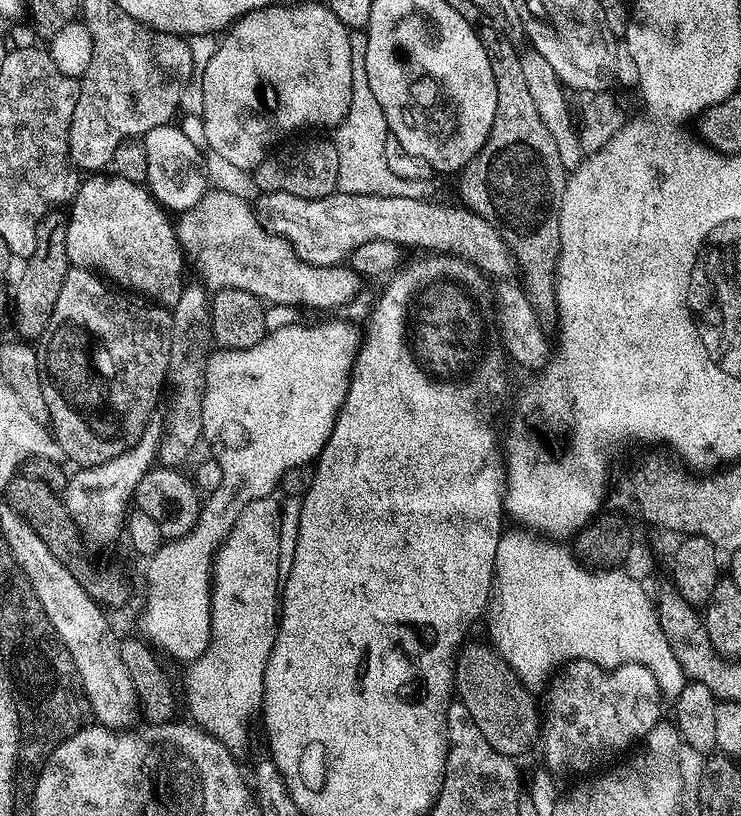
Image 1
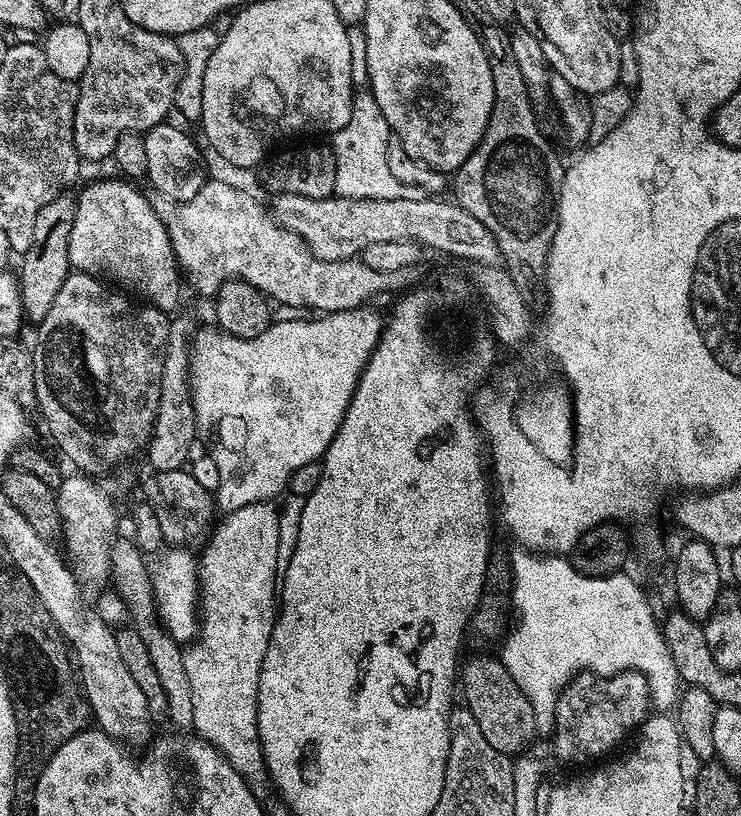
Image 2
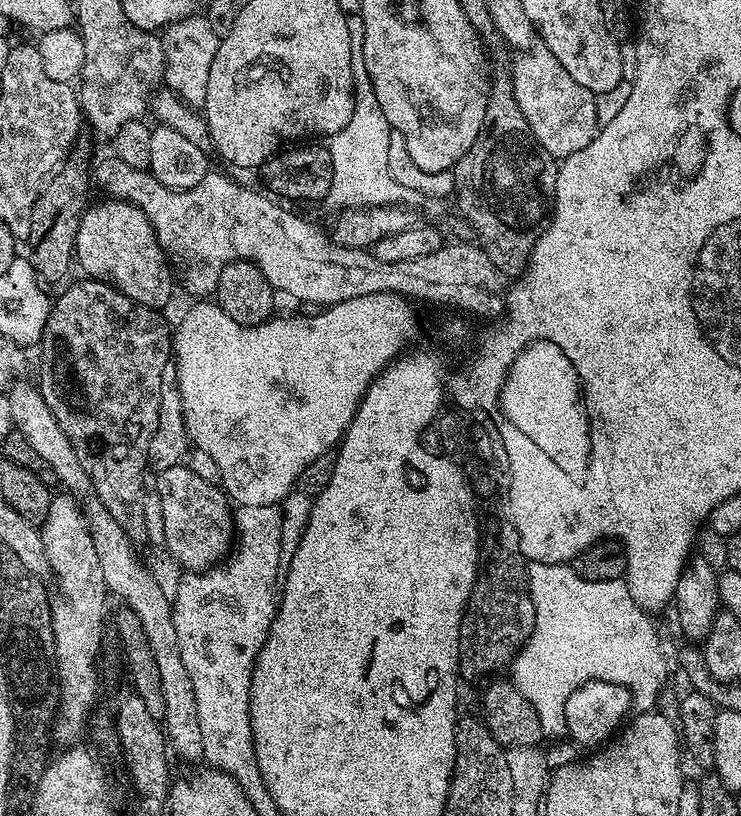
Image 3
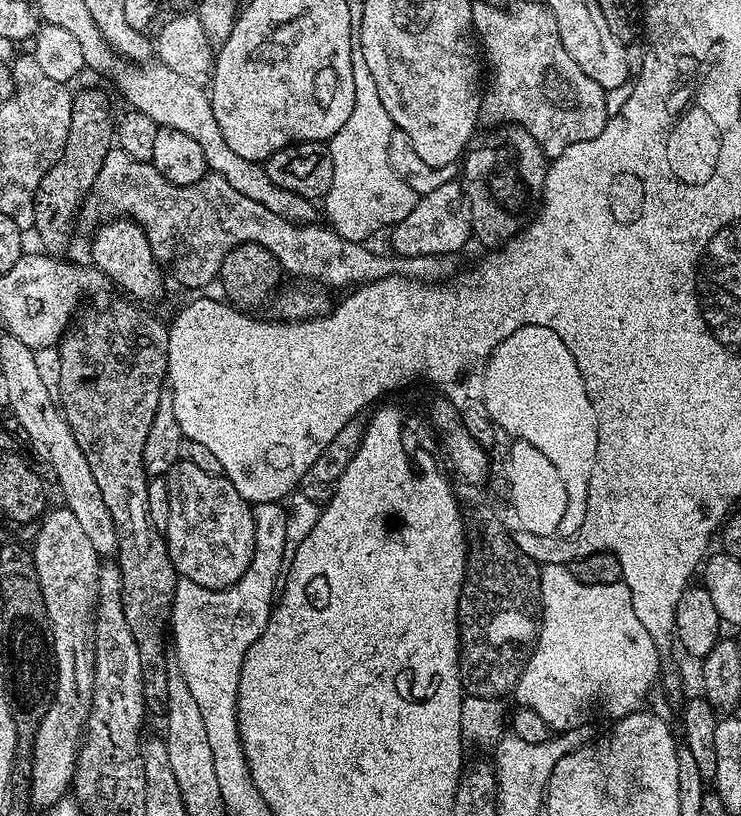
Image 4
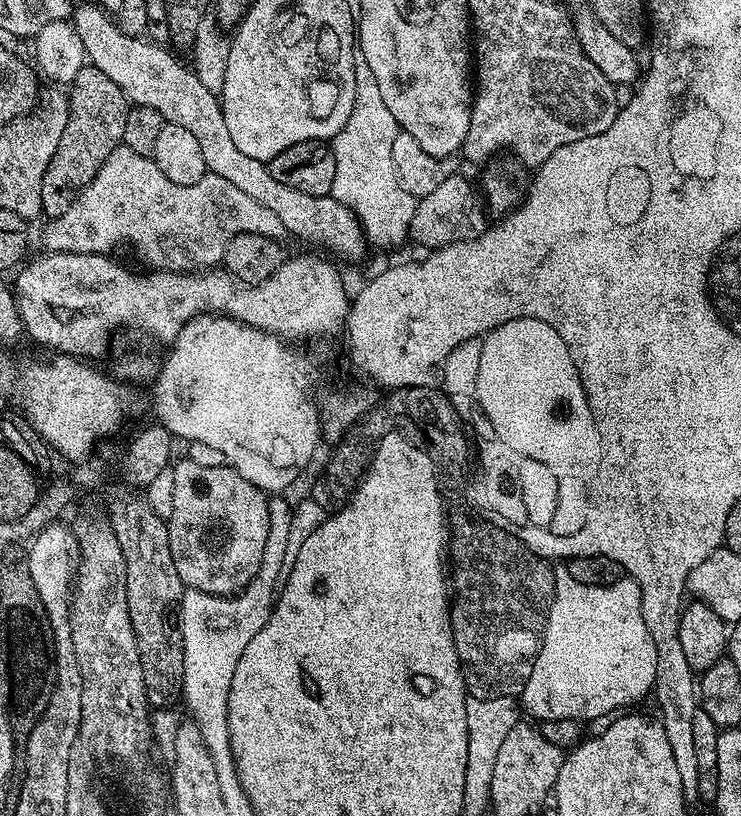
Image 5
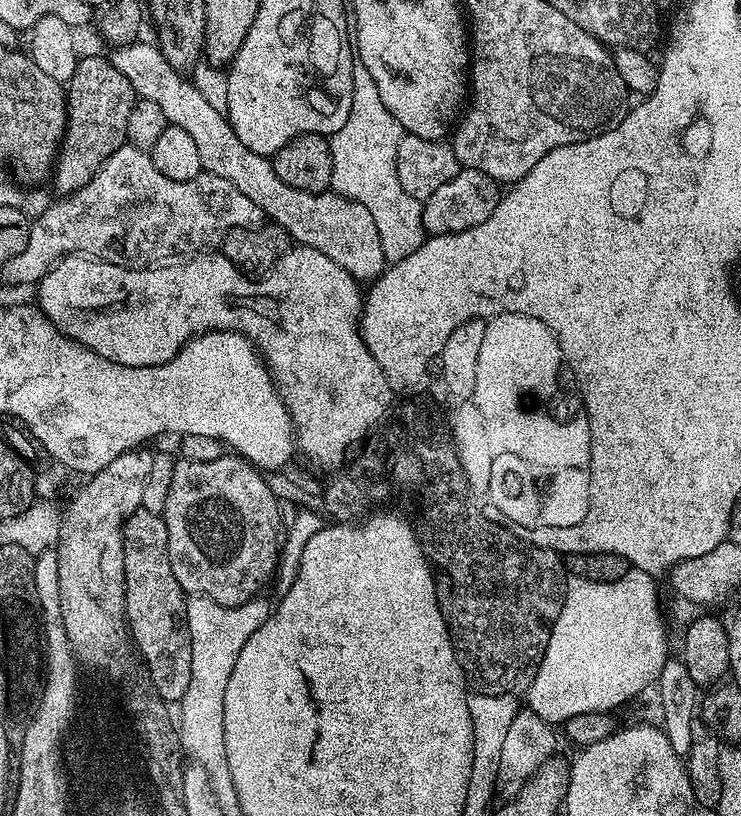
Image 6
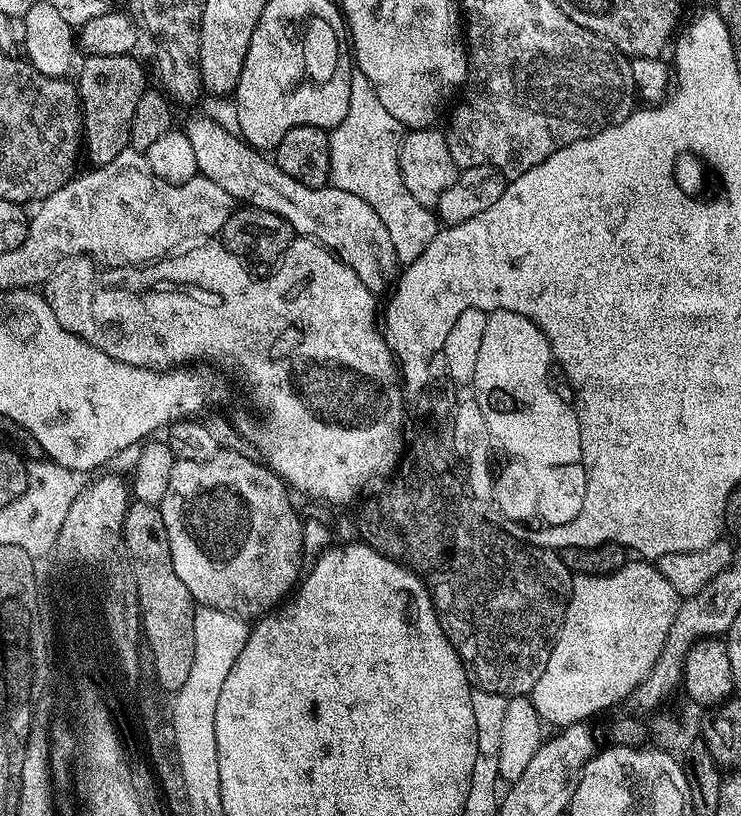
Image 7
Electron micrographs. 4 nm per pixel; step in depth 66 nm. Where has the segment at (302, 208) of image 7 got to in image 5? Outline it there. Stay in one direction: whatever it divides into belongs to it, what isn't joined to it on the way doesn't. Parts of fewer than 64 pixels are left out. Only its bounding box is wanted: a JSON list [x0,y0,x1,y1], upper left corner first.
[70,3,366,260]

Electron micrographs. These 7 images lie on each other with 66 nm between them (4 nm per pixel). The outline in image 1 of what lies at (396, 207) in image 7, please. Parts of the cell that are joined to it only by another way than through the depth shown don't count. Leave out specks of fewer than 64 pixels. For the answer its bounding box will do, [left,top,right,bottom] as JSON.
[334,44,436,201]

